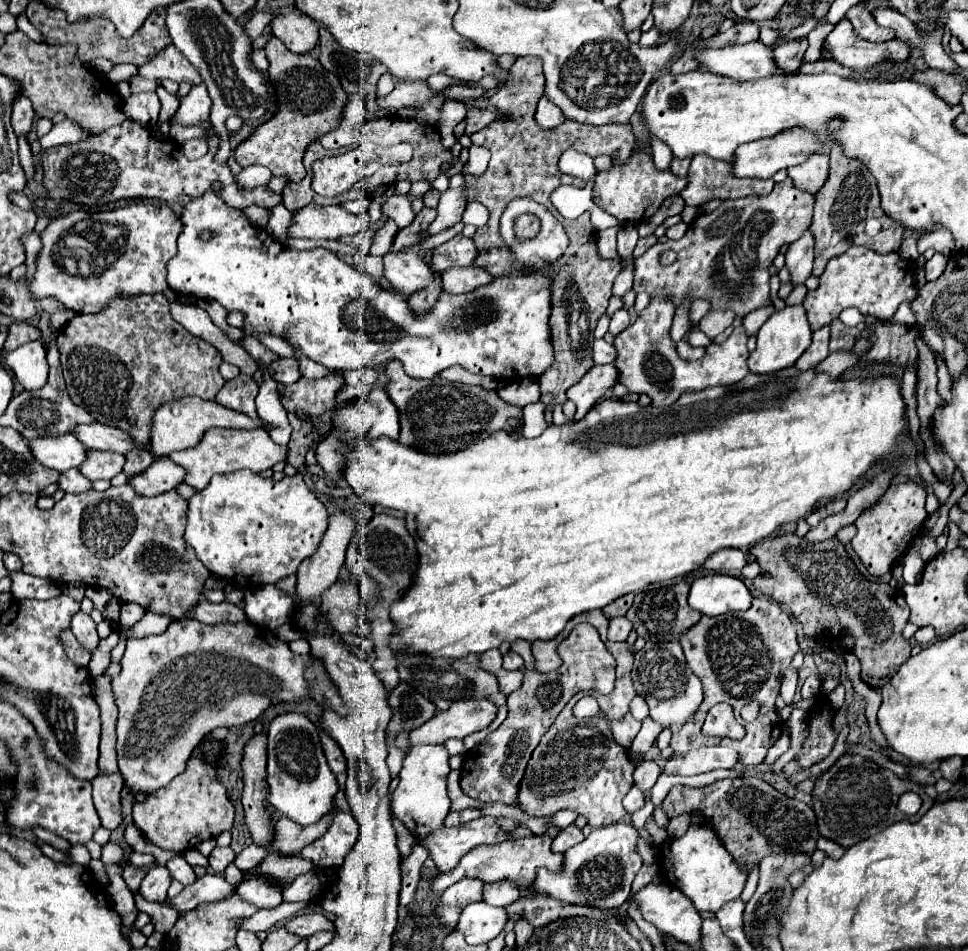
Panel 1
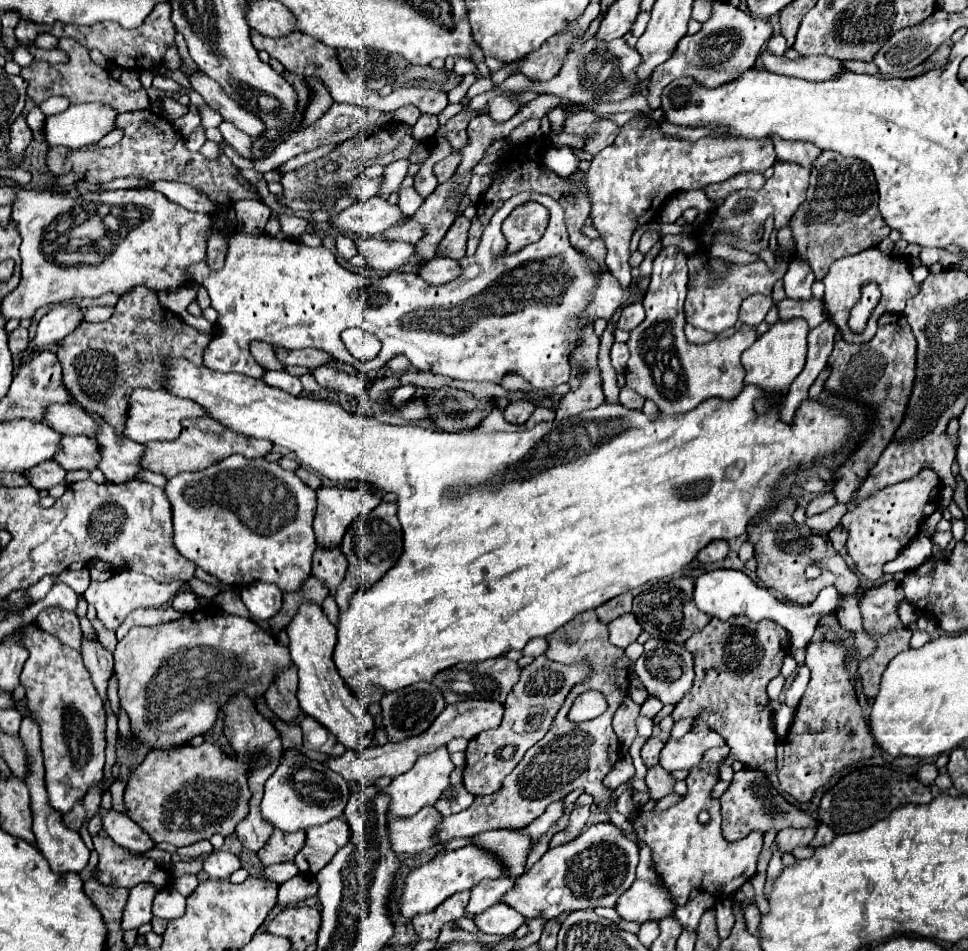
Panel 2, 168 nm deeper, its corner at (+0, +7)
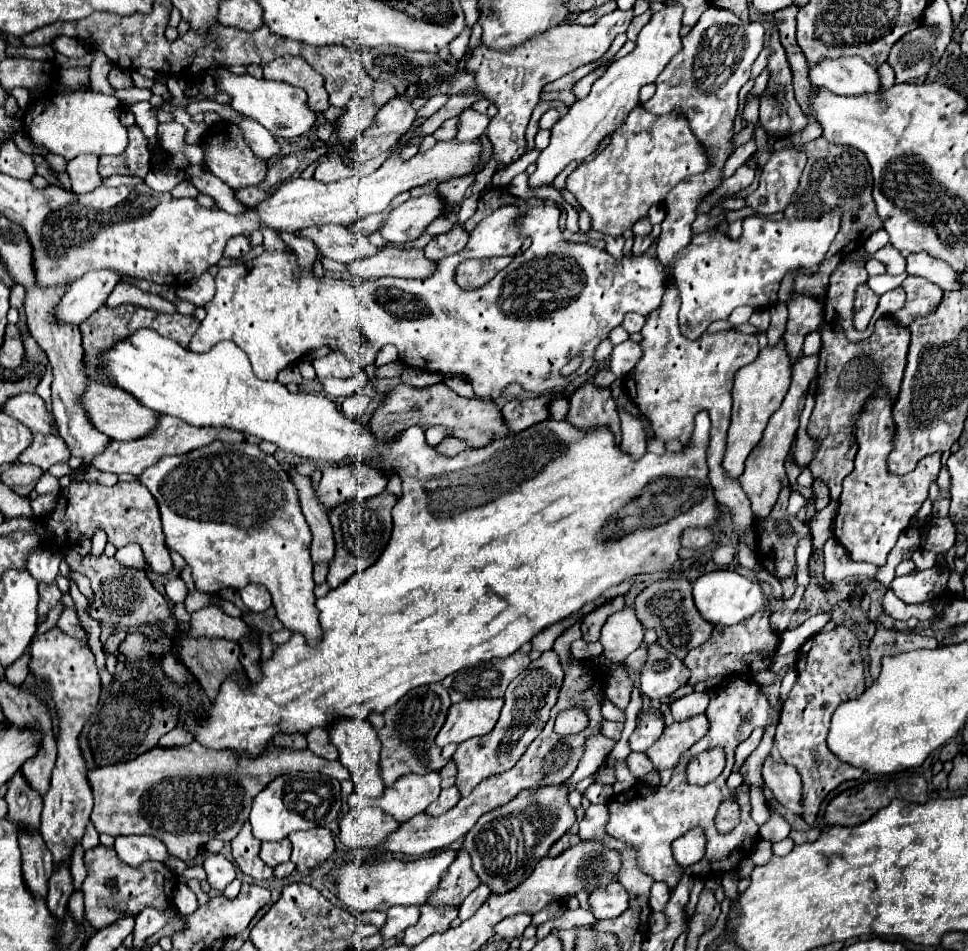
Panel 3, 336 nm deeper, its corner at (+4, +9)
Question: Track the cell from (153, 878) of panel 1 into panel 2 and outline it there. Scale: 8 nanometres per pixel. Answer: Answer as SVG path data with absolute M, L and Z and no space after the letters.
M138 884L130 890L128 902L122 914L122 930L134 930L152 920L152 900L156 896L156 888L152 884Z

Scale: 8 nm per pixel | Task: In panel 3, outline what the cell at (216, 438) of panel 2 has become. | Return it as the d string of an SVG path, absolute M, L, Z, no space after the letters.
M160 416L158 422L158 430L154 430L150 436L146 438L138 438L132 442L110 442L108 450L104 454L100 454L100 458L92 460L92 466L104 472L114 472L114 474L142 474L146 468L154 466L160 462L160 458L164 456L184 456L192 450L198 450L202 446L212 444L214 440L220 442L228 442L228 444L236 444L236 442L244 442L244 434L236 432L236 430L228 430L228 428L196 428L196 426L188 426L188 422L180 420L180 418L172 418L172 416Z

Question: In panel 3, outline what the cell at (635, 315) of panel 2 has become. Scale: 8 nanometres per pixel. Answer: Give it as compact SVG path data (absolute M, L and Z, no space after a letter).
M628 312L622 320L622 326L632 334L632 332L640 332L640 328L644 326L644 316L642 314L636 314L636 312Z

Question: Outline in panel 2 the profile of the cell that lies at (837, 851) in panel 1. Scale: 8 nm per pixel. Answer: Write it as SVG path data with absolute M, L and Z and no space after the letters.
M818 824L818 832L816 832L812 844L808 844L808 846L810 846L810 848L818 848L818 846L822 846L822 844L830 844L832 840L834 840L834 832L832 832L828 826Z

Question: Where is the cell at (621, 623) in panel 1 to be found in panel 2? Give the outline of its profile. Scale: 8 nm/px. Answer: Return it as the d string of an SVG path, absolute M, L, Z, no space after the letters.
M624 614L624 616L618 616L616 620L612 620L608 624L608 634L610 634L610 642L616 646L616 648L622 648L626 650L626 646L630 646L632 642L636 642L636 638L640 636L642 628L640 624L636 622L634 614Z

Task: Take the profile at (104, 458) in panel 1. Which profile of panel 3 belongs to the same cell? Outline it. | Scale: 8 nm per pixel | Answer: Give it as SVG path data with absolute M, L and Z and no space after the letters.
M34 434L34 438L36 438L36 442L32 442L30 450L24 450L24 454L20 454L20 462L36 464L42 470L48 470L54 464L70 460L72 454L60 436Z

